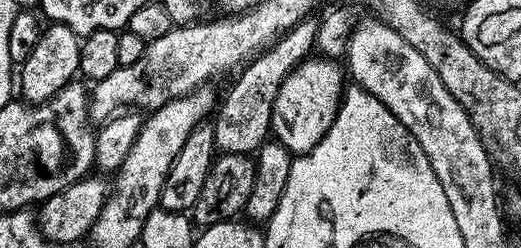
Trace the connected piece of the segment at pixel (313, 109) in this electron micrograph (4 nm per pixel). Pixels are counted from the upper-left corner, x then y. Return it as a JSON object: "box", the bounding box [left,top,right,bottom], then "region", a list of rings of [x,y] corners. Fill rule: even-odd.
{"box":[271,56,346,155],"region":[[[309,56],[298,63],[282,80],[273,101],[271,133],[275,141],[291,150],[293,155],[308,153],[322,136],[326,136],[330,124],[334,124],[345,89],[346,74],[339,61]]]}

